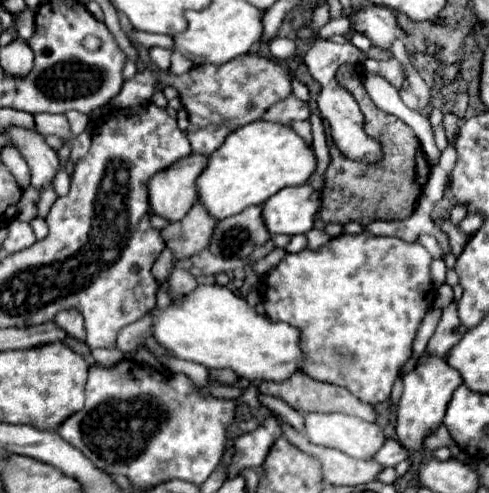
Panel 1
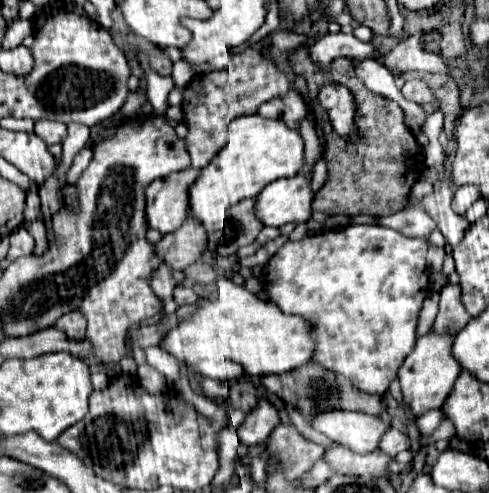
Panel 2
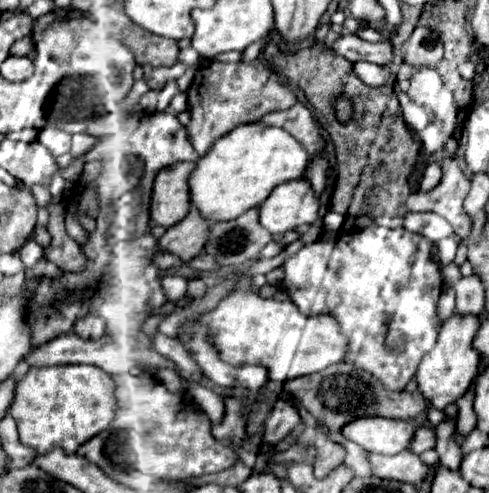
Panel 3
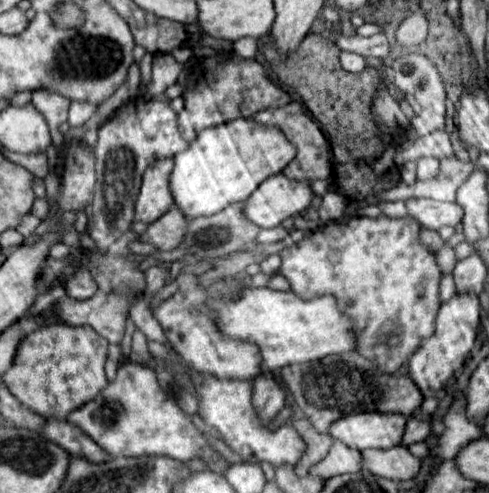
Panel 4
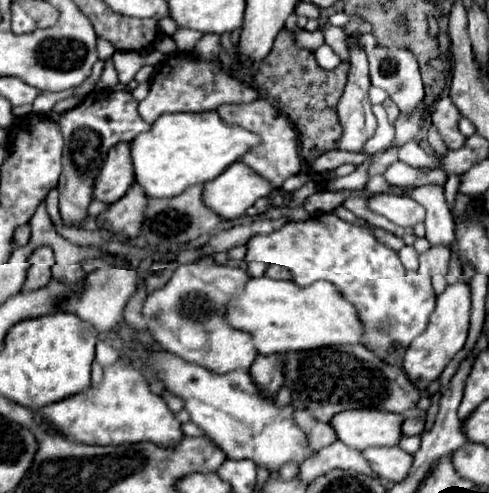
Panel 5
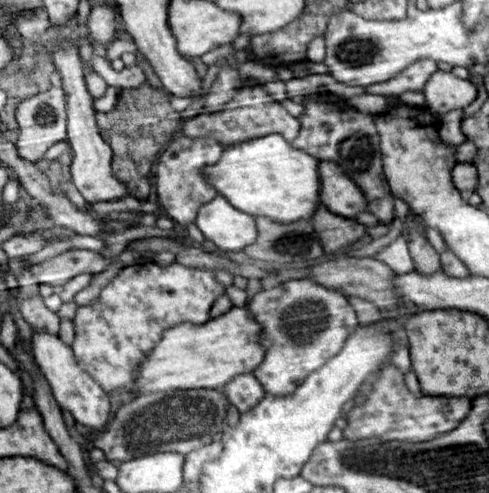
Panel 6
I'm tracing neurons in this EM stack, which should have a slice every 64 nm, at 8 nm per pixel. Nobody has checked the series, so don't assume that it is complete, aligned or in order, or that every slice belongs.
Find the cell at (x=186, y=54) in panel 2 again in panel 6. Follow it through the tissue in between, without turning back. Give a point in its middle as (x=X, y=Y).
(x=199, y=26)

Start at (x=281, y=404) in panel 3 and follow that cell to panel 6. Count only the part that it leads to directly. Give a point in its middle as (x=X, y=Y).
(x=243, y=393)

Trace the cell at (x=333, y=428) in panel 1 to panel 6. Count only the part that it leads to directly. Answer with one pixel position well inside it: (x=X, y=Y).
(x=163, y=472)

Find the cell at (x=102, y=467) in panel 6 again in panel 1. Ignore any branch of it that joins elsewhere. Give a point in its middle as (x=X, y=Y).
(x=392, y=454)

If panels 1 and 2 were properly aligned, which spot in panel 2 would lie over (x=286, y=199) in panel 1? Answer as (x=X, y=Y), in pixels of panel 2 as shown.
(x=285, y=189)

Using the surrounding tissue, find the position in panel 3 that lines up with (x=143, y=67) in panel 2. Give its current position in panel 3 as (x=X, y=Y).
(x=145, y=58)

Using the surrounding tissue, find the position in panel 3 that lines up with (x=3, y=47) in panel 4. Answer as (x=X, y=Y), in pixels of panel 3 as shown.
(x=6, y=89)

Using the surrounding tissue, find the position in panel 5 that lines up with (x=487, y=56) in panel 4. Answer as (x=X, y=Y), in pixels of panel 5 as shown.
(x=469, y=60)

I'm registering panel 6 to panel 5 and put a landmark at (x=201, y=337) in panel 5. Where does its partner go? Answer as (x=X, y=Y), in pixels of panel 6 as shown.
(x=305, y=347)

